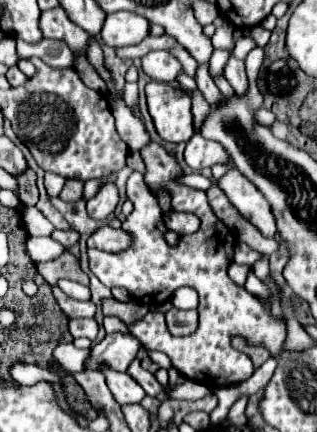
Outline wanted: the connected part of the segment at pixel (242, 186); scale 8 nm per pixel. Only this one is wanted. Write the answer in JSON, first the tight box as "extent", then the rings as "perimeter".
{"extent":[220,168,276,238],"perimeter":[[[232,168],[222,176],[220,188],[226,194],[232,192],[232,196],[228,196],[228,200],[232,200],[234,208],[246,220],[250,220],[260,230],[262,236],[274,238],[276,220],[270,210],[270,204],[266,202],[262,192],[258,192],[258,188],[254,188],[254,184],[250,180],[246,180],[246,176],[242,176],[236,168]]]}

